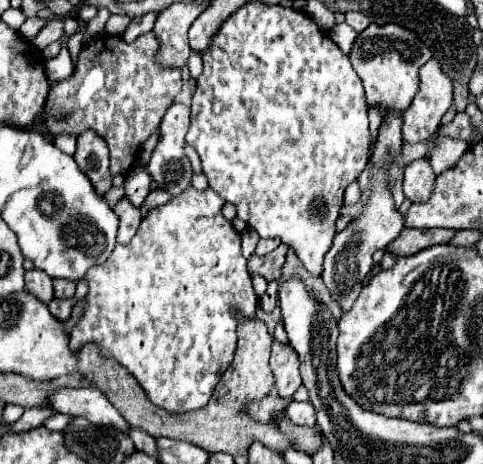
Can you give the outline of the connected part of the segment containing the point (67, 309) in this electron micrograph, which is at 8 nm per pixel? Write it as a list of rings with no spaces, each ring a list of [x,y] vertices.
[[[53,299],[47,307],[53,317],[57,317],[59,321],[67,321],[73,309],[73,299]]]

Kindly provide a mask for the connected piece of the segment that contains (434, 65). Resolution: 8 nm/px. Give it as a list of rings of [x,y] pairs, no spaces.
[[[429,59],[425,63],[425,67],[421,67],[421,71],[419,71],[419,91],[417,91],[413,103],[409,105],[409,109],[403,113],[403,127],[401,127],[403,143],[429,141],[431,135],[435,135],[435,131],[439,129],[441,117],[451,107],[451,103],[453,103],[453,83],[451,83],[451,79],[441,71],[439,61]]]

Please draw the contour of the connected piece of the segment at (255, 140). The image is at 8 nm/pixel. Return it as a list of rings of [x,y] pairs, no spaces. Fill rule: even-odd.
[[[257,1],[245,3],[237,9],[213,37],[213,47],[203,53],[203,73],[197,79],[197,91],[193,95],[191,107],[191,129],[187,133],[187,143],[199,153],[203,161],[203,173],[209,179],[209,187],[215,189],[227,203],[237,207],[237,217],[241,217],[251,229],[259,233],[259,237],[279,237],[281,243],[293,247],[303,267],[313,275],[321,275],[321,259],[329,251],[335,235],[335,221],[343,207],[343,193],[347,185],[351,185],[367,167],[369,161],[369,117],[367,103],[363,95],[363,85],[359,75],[353,71],[349,57],[341,53],[341,49],[329,39],[325,31],[321,31],[315,21],[297,9],[287,9],[281,5],[263,5]]]

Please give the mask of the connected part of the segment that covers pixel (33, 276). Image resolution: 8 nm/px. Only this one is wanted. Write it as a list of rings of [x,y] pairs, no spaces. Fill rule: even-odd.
[[[39,269],[25,273],[25,289],[45,305],[53,299],[53,279]]]

